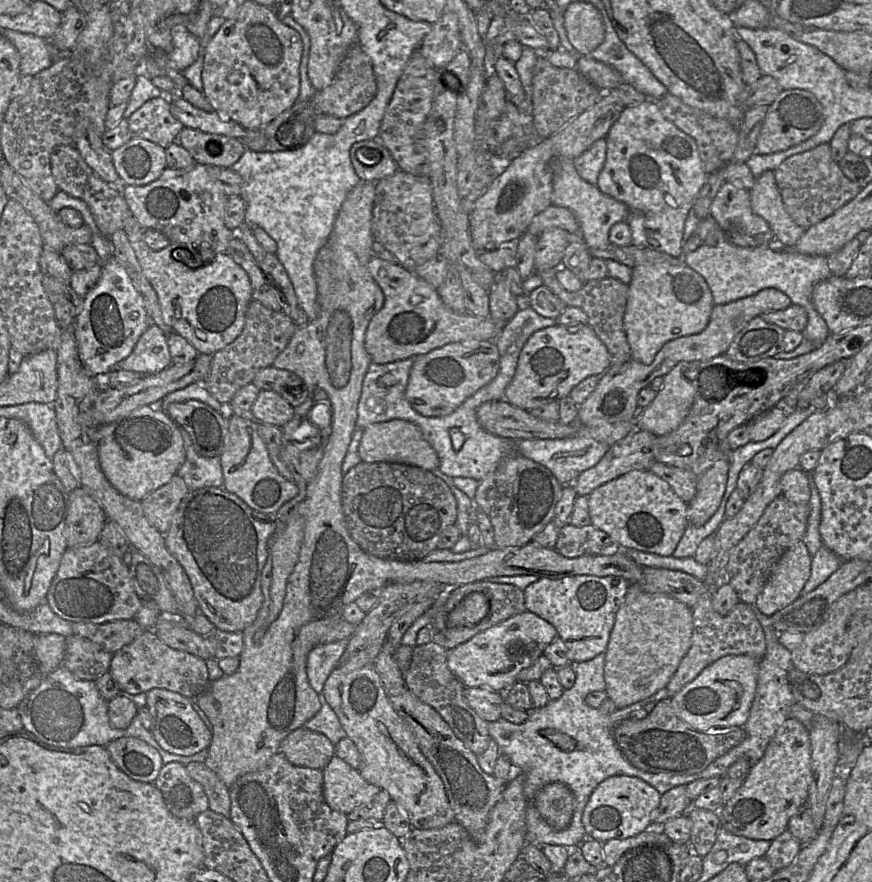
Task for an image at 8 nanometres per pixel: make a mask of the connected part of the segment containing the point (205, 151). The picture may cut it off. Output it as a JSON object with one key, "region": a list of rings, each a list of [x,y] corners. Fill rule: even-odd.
{"region":[[[183,127],[178,142],[196,163],[232,168],[247,149],[240,139]]]}

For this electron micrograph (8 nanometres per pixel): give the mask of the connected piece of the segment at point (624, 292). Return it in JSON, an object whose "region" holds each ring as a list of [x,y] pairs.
{"region":[[[547,269],[539,273],[543,285],[549,288],[566,306],[581,308],[587,315],[587,324],[594,330],[605,344],[610,355],[611,364],[623,364],[631,359],[631,349],[624,329],[624,316],[628,301],[629,286],[619,279],[606,277],[590,280],[577,291],[564,289],[556,278],[555,269]]]}

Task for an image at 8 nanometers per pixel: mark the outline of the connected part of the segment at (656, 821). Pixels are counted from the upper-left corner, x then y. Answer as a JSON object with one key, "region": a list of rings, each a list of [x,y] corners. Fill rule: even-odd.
{"region":[[[679,785],[661,795],[659,806],[652,812],[651,827],[662,827],[669,819],[688,811],[693,801],[687,796],[686,785]]]}

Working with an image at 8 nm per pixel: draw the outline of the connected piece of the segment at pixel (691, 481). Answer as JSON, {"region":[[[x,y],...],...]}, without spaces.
{"region":[[[654,462],[649,471],[667,482],[675,494],[686,504],[695,497],[699,479],[695,473],[660,462]]]}

